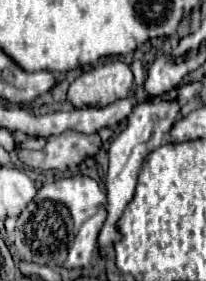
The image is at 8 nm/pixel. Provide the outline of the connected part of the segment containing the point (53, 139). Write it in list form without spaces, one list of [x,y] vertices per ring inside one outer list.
[[[65,131],[61,135],[51,135],[45,141],[41,151],[17,149],[19,161],[33,169],[67,171],[69,167],[77,167],[95,157],[101,149],[101,137],[97,133],[83,135],[79,131]]]

